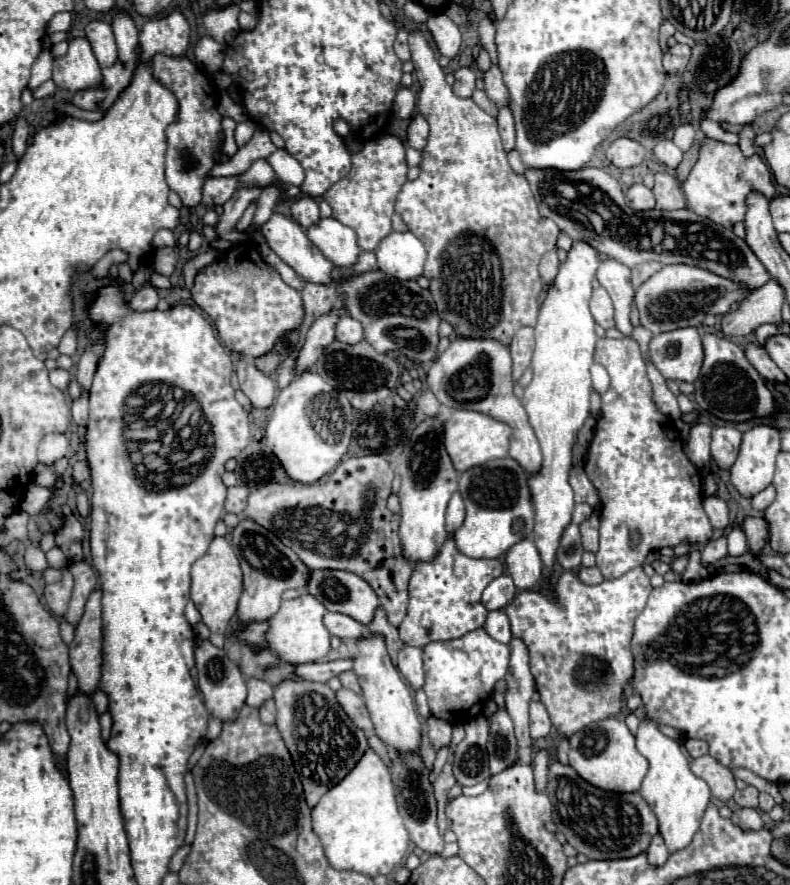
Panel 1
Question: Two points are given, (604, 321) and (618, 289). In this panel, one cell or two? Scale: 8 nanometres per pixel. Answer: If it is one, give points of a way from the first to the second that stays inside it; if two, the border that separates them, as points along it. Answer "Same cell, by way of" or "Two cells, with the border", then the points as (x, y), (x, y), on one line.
Two cells, with the border (597, 285), (603, 286), (611, 296), (615, 308), (614, 318), (616, 328)

